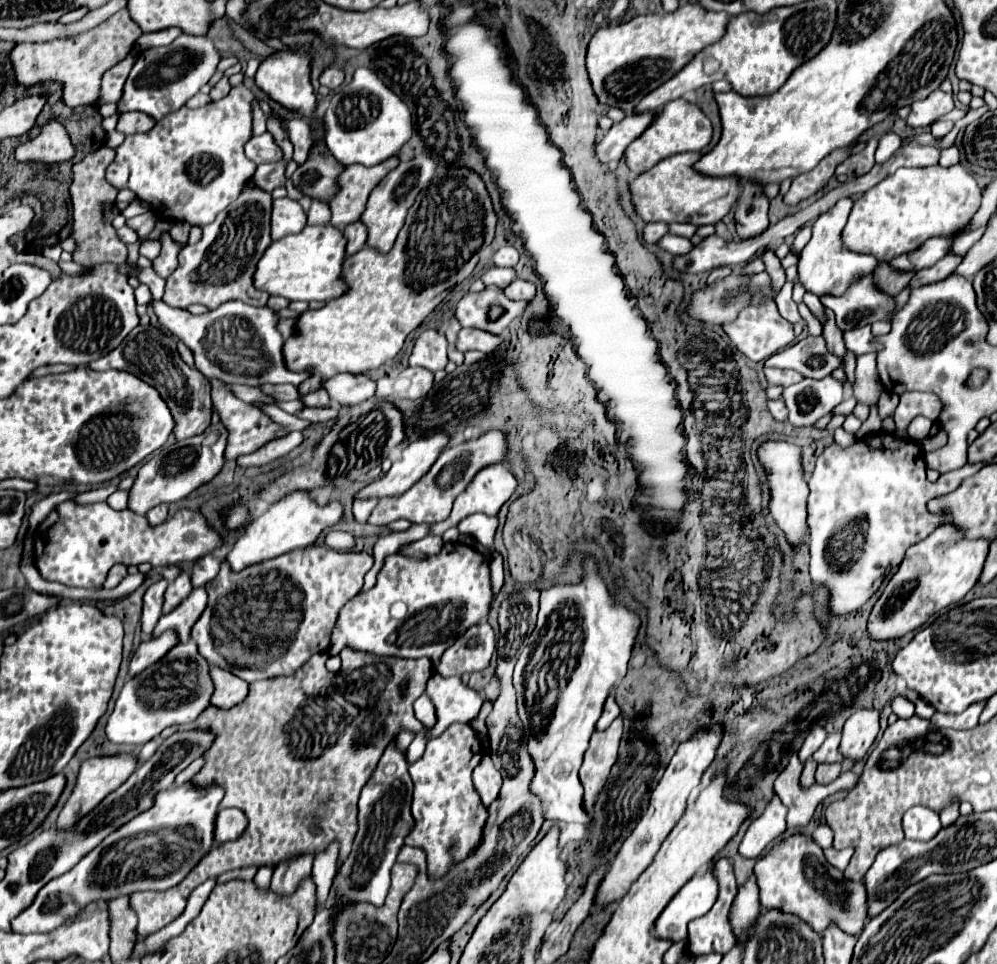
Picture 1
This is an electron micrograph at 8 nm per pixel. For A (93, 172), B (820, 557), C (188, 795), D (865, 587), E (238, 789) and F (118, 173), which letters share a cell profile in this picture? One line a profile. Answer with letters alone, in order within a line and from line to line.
A
B D
C
E
F

